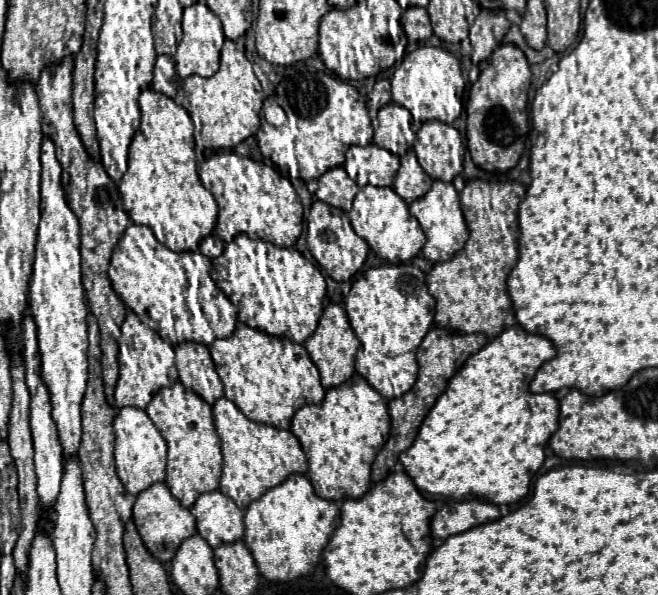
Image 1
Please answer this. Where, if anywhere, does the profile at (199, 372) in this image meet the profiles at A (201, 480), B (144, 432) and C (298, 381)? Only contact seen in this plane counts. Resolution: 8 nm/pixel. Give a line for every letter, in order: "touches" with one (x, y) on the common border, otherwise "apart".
A: touches (195, 392)
B: apart
C: touches (215, 370)

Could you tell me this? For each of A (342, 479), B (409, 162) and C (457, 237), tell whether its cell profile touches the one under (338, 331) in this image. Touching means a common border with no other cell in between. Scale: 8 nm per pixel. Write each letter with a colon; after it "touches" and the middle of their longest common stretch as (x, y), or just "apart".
A: touches (341, 383)
B: apart
C: apart

